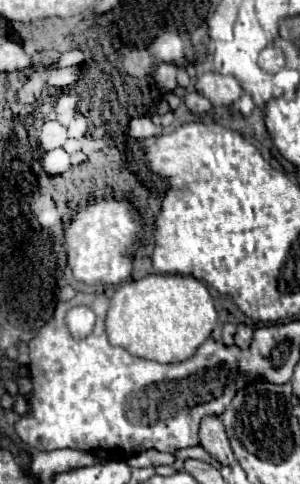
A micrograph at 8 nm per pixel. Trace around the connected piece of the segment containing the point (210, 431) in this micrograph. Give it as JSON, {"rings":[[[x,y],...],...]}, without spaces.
{"rings":[[[206,416],[200,422],[200,446],[220,464],[230,464],[234,460],[224,424],[218,416]]]}

